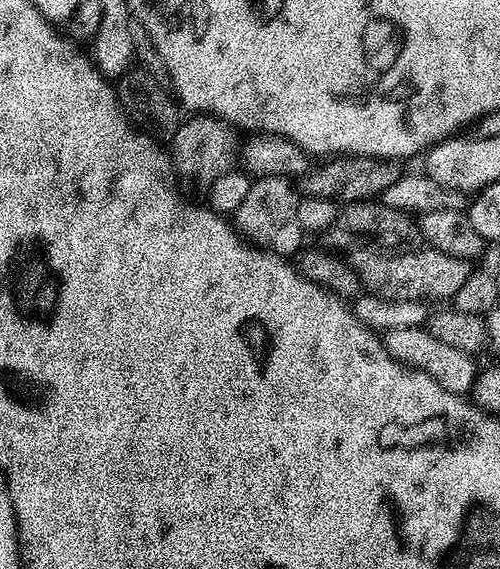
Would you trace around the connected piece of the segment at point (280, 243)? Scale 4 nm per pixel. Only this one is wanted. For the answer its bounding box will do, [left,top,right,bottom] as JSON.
[232,176,304,257]

